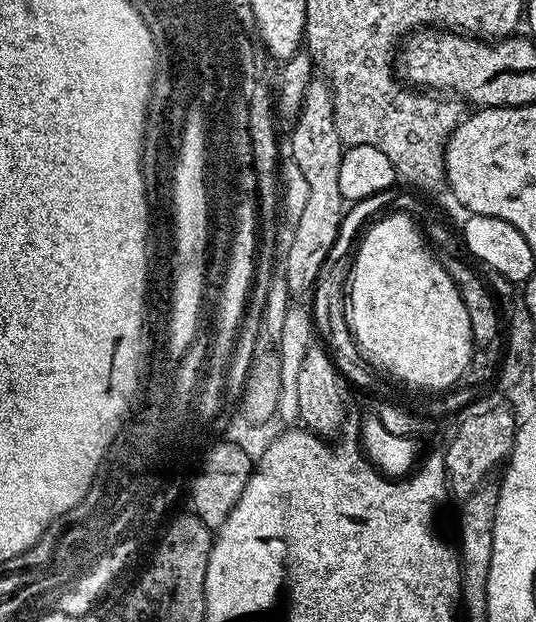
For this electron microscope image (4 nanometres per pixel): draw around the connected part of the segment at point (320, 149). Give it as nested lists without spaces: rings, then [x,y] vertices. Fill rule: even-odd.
[[[312,78],[309,81],[305,90],[303,105],[299,115],[293,120],[293,126],[295,129],[291,132],[289,159],[297,164],[309,185],[309,198],[306,199],[305,210],[302,211],[300,220],[290,229],[292,231],[291,241],[287,244],[287,255],[282,257],[285,264],[285,280],[288,282],[288,290],[291,294],[297,294],[297,292],[310,293],[314,289],[315,279],[321,270],[321,262],[325,262],[325,254],[329,254],[329,249],[333,247],[345,211],[345,201],[341,194],[341,158],[345,151],[345,145],[337,134],[337,122],[331,102],[331,86],[326,79]]]

